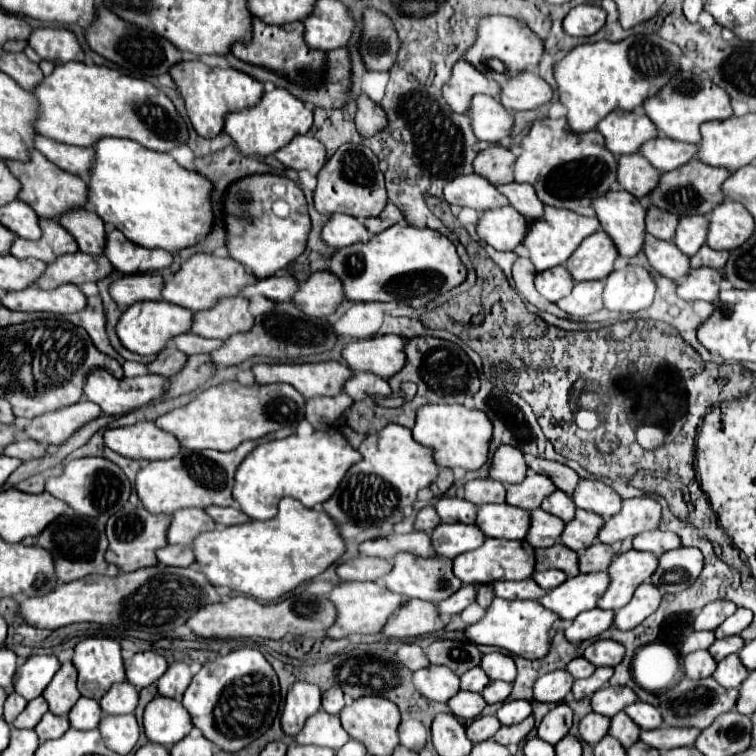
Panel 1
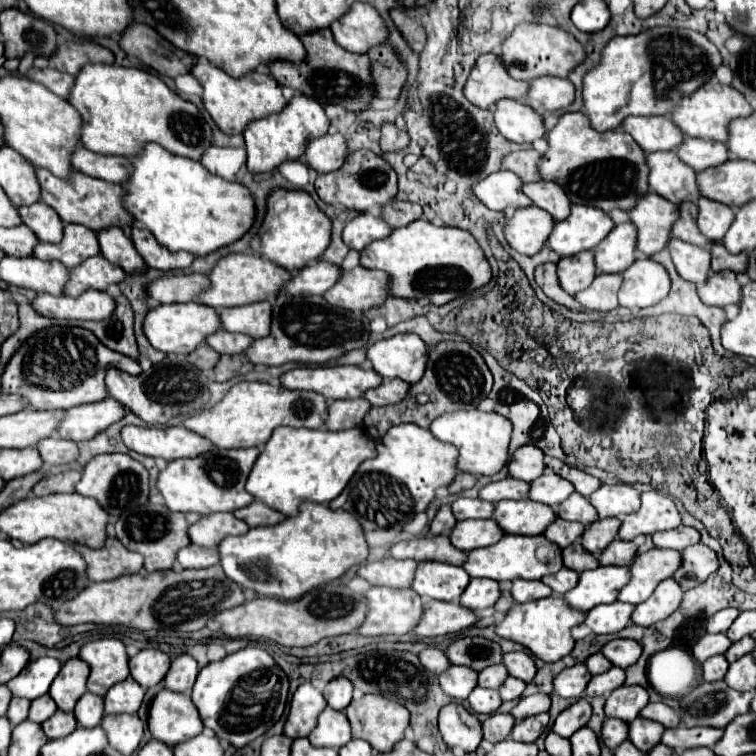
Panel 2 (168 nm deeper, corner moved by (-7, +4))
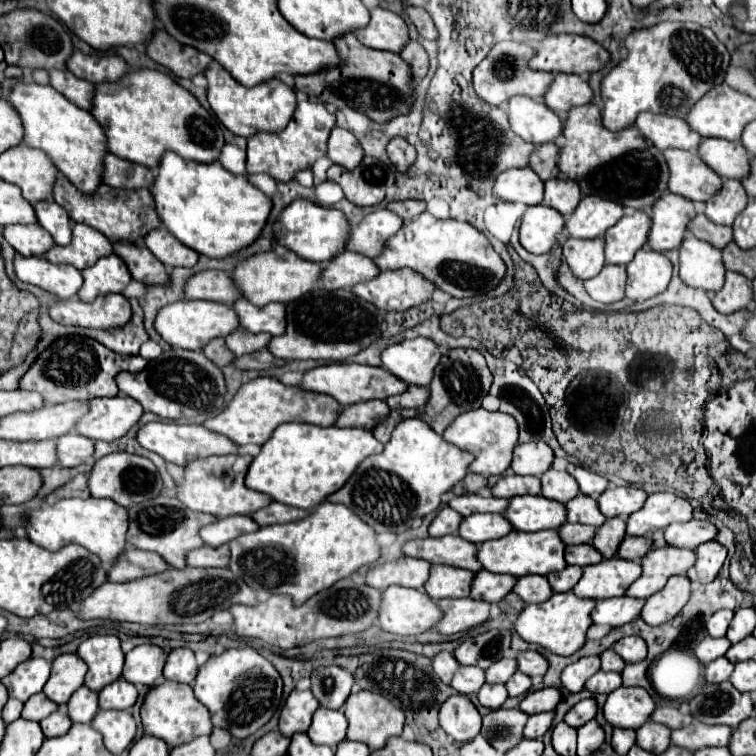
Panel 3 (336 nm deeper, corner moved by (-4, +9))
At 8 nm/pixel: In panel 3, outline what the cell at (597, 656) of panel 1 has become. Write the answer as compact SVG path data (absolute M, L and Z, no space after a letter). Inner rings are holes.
M622 637L612 645L612 649L626 661L626 663L636 663L646 657L646 643L640 637Z

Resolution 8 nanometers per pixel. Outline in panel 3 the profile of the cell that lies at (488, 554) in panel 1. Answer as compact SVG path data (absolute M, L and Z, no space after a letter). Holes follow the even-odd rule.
M510 531L502 539L492 539L484 541L478 545L476 559L486 571L492 573L508 573L512 577L522 577L522 575L548 575L552 571L562 571L566 567L564 561L564 543L560 537L556 537L556 531L536 531L536 533L524 533L524 531Z

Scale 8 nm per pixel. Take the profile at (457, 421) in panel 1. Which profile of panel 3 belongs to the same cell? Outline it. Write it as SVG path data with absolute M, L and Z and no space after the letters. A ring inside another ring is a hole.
M476 409L476 411L466 411L460 413L442 433L442 437L452 443L458 445L460 449L468 451L474 455L474 463L470 465L472 473L480 473L480 475L500 475L504 473L510 463L512 463L512 449L518 443L518 425L516 419L512 415L504 415L504 413L490 413L486 409Z

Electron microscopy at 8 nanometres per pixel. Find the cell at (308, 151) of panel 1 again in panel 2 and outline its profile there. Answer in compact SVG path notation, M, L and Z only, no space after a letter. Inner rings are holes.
M329 132L329 134L309 142L303 160L321 174L321 172L339 170L339 166L343 166L345 158L347 158L347 154L349 154L349 150L345 144L345 136L339 132Z

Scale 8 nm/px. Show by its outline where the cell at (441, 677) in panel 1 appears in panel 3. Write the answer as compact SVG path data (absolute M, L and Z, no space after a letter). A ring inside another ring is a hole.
M458 667L458 671L452 677L450 687L454 687L462 695L478 693L478 689L484 685L484 671L476 667Z

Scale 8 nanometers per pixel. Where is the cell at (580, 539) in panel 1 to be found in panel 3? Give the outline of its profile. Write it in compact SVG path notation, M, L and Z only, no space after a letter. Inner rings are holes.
M614 517L614 519L606 519L598 529L596 529L596 535L592 539L592 545L606 557L614 557L620 541L624 539L626 535L626 529L624 529L624 521L620 517Z

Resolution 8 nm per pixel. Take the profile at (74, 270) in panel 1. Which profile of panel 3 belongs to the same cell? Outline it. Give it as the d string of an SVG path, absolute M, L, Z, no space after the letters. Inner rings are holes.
M108 255L98 259L92 267L86 267L82 271L82 277L84 283L78 291L78 297L82 301L94 301L98 295L122 293L122 289L132 279L124 261L118 255Z

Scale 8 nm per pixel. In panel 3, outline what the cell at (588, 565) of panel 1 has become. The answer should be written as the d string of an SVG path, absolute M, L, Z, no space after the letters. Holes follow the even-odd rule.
M626 535L624 541L620 543L616 557L628 559L628 561L640 561L640 557L650 549L652 539L650 537L630 537Z

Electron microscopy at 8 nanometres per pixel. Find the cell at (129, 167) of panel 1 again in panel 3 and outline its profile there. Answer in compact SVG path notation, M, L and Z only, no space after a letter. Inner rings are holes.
M172 151L160 157L150 193L162 225L186 247L214 259L224 259L250 245L260 235L272 209L270 197L256 189L244 175L226 171L218 161L186 161Z

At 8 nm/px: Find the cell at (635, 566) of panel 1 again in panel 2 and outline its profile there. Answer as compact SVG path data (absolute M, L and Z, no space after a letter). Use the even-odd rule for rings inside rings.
M651 548L637 554L631 564L631 582L619 592L619 600L629 604L645 602L659 582L671 578L675 570L679 570L681 562L683 558L677 550Z

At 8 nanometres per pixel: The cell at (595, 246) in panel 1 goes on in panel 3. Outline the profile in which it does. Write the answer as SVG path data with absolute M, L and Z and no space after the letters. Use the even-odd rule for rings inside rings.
M634 211L632 215L624 215L616 225L612 225L606 235L606 263L612 263L612 265L628 265L632 259L634 259L634 253L646 243L648 239L648 213L644 211Z

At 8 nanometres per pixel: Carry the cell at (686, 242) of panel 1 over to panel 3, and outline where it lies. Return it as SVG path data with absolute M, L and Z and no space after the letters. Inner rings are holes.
M724 179L722 189L706 201L704 215L718 225L732 225L736 215L744 209L748 197L744 197L744 189L740 189L740 181Z

